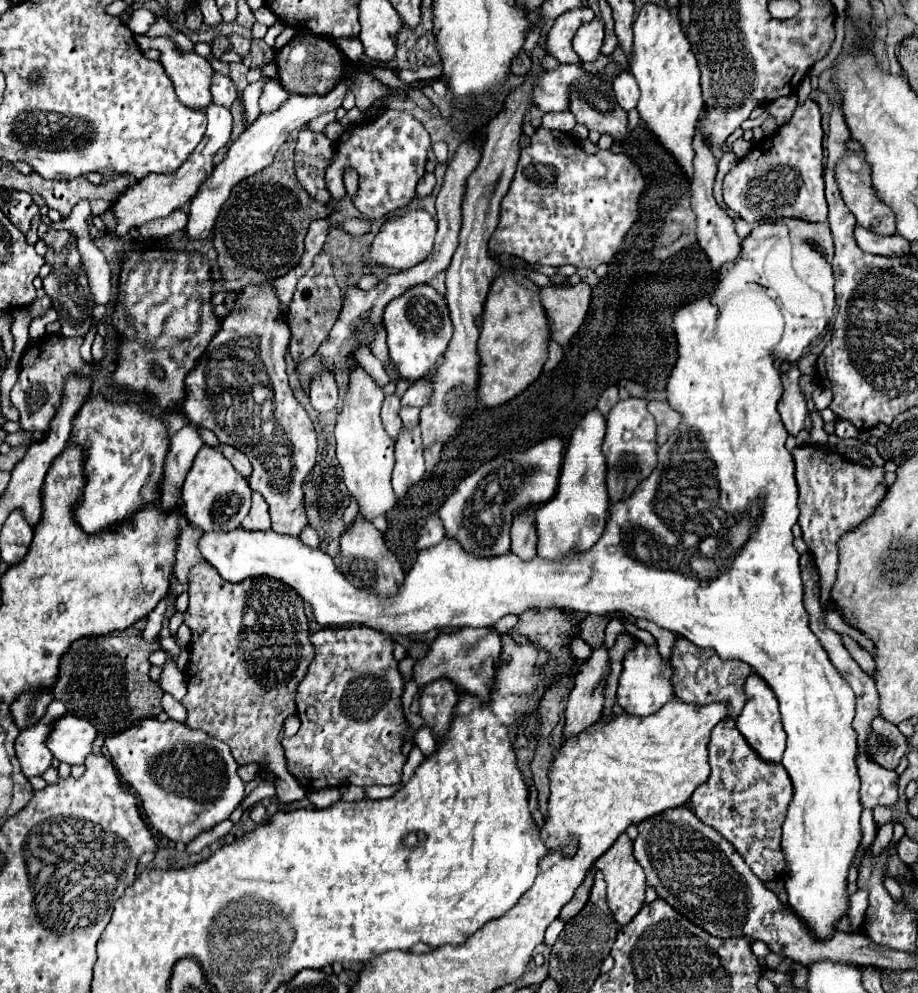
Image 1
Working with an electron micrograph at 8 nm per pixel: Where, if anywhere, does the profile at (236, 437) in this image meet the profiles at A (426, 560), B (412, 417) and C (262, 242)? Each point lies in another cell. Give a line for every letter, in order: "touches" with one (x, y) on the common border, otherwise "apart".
A: touches (283, 533)
B: apart
C: touches (256, 284)

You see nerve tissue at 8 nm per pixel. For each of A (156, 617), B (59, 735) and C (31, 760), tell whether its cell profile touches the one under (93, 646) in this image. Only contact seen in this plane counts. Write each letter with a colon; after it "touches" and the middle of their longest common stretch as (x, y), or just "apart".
A: touches (146, 638)
B: touches (85, 719)
C: touches (62, 703)

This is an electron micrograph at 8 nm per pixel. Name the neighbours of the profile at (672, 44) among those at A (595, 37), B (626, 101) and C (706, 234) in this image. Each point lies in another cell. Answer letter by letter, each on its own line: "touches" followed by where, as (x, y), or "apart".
A: apart
B: touches (638, 86)
C: touches (693, 150)

